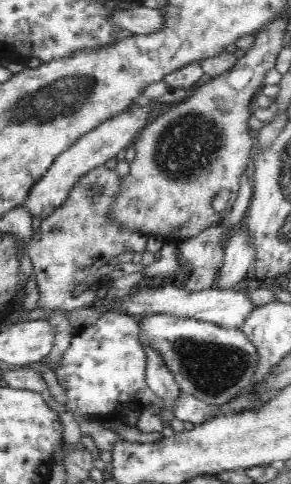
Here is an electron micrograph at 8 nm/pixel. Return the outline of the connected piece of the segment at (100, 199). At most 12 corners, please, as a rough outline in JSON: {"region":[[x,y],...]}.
{"region":[[101,164],[75,179],[26,253],[57,341],[75,335],[67,301],[146,236],[110,216],[123,177]]}

